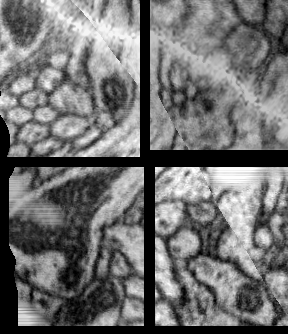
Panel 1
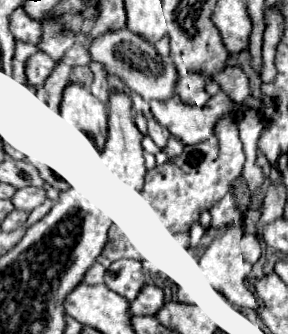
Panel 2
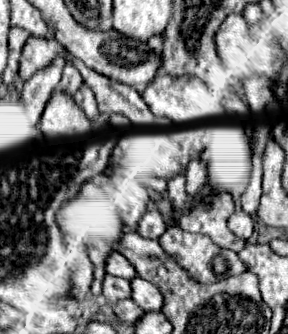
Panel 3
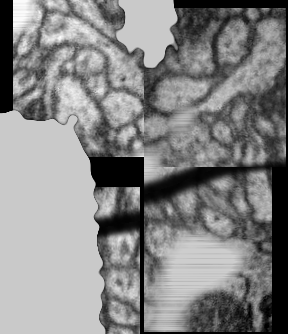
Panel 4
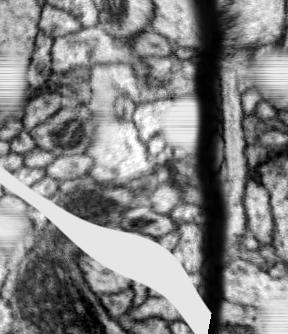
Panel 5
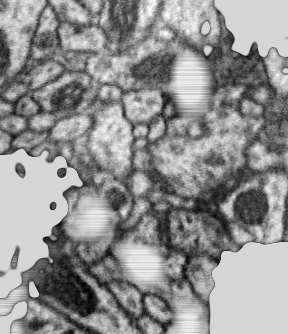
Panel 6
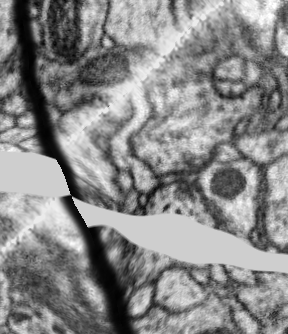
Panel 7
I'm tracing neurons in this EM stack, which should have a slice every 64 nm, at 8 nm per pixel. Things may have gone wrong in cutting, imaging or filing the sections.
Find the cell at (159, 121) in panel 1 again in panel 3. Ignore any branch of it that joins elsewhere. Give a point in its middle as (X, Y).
(11, 242)

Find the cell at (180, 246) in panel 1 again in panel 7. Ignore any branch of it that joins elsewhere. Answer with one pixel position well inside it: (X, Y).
(139, 303)

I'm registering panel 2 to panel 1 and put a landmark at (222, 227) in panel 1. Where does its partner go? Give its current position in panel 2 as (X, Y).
(199, 255)

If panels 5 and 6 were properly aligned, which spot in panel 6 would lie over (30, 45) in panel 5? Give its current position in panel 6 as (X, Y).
(38, 16)

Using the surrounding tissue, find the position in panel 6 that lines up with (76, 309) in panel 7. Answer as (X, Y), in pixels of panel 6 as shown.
(65, 282)

